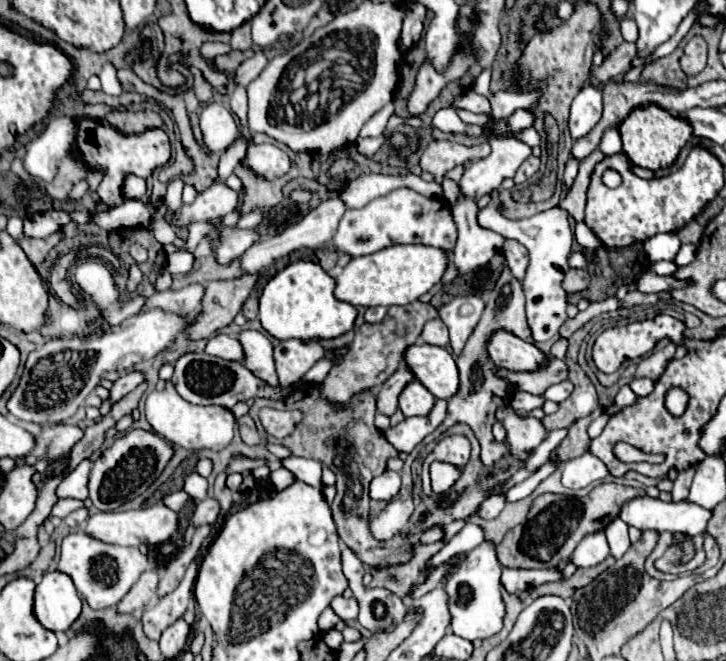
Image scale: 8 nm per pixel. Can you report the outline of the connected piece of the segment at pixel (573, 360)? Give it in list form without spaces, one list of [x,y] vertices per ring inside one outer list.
[[[587,328],[575,332],[569,338],[569,350],[565,354],[565,364],[569,368],[569,378],[567,380],[575,386],[575,390],[573,390],[573,394],[565,402],[559,404],[559,410],[555,414],[543,418],[543,424],[545,424],[547,430],[567,428],[575,420],[579,420],[583,416],[589,416],[597,408],[595,386],[591,384],[591,380],[585,376],[585,372],[577,364],[577,350],[579,350],[579,344],[583,340],[579,336],[585,336],[585,334],[587,334]]]

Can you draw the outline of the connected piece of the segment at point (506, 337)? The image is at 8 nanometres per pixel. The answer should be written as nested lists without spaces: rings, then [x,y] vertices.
[[[499,328],[499,332],[491,332],[487,338],[487,356],[495,366],[513,372],[527,372],[539,370],[539,366],[545,364],[547,354],[513,332],[503,332],[503,328]]]

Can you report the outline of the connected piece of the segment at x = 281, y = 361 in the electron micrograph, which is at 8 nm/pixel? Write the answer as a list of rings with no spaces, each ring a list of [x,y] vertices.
[[[283,340],[275,346],[275,368],[281,386],[293,386],[299,382],[305,372],[321,360],[325,354],[323,346],[315,340],[311,344],[303,344],[303,340]]]

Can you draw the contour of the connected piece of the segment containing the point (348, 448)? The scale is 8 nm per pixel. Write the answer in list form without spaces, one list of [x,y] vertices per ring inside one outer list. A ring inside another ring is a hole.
[[[363,392],[353,396],[345,408],[333,406],[331,402],[319,398],[319,394],[317,394],[317,400],[287,400],[287,402],[279,400],[279,402],[273,402],[273,406],[299,408],[305,414],[297,430],[287,438],[277,440],[277,444],[287,446],[293,456],[319,460],[335,472],[337,494],[335,494],[335,500],[331,502],[331,512],[333,512],[333,520],[335,520],[341,542],[353,548],[365,566],[383,566],[385,562],[401,564],[409,560],[409,538],[405,534],[399,534],[399,540],[395,542],[379,542],[371,536],[369,524],[367,524],[369,482],[377,474],[385,472],[387,458],[397,456],[395,448],[373,426],[373,416],[375,416],[373,392]]]

